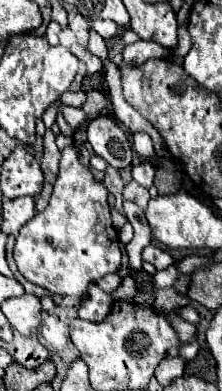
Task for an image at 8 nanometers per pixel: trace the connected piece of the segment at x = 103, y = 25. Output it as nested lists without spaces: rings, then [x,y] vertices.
[[[95,20],[91,22],[91,26],[103,40],[111,40],[113,36],[117,36],[117,30],[119,30],[119,26],[113,24],[111,20]]]

